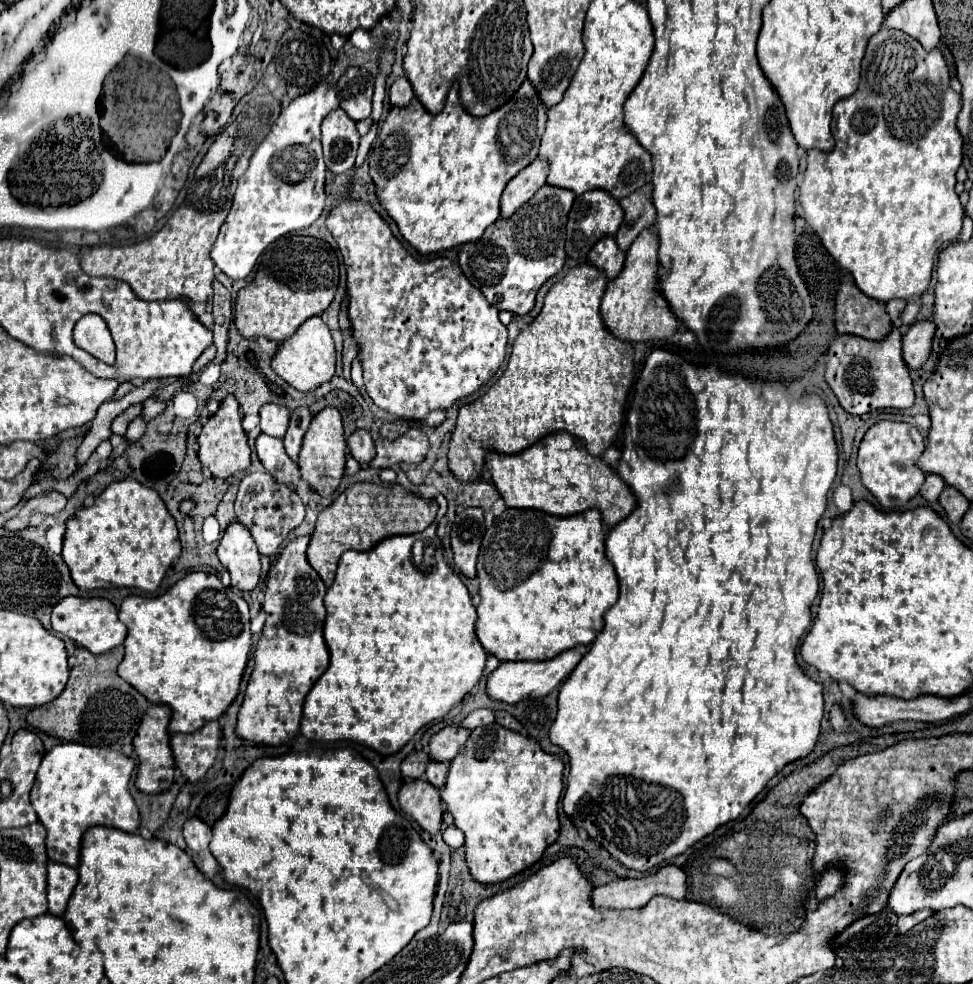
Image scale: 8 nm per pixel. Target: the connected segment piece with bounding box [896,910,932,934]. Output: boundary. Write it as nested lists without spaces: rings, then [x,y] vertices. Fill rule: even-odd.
[[[918,910],[918,912],[908,914],[908,916],[898,916],[898,922],[896,922],[898,934],[906,934],[906,932],[912,930],[916,924],[920,924],[922,920],[926,920],[928,916],[932,916],[932,910]]]

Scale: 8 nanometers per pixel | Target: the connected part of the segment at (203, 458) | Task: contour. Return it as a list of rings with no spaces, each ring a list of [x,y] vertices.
[[[226,396],[220,402],[220,410],[210,416],[210,420],[204,424],[200,436],[198,436],[198,458],[202,462],[204,468],[208,468],[214,476],[226,480],[236,472],[244,472],[250,468],[252,460],[250,460],[250,446],[248,446],[248,438],[246,432],[242,428],[242,414],[240,414],[240,406],[236,402],[234,396]]]

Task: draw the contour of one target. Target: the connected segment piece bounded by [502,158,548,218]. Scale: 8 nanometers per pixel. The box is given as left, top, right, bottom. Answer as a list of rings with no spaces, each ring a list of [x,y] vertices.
[[[536,158],[516,180],[510,180],[510,184],[504,188],[502,194],[502,216],[512,216],[524,202],[528,202],[542,186],[548,176],[548,164],[544,160]]]

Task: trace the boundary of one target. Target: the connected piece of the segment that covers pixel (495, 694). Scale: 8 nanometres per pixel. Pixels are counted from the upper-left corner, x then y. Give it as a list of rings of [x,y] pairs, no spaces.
[[[574,648],[574,650],[566,650],[566,652],[558,654],[556,658],[548,660],[548,662],[502,662],[494,672],[488,674],[486,694],[488,694],[488,698],[506,702],[506,704],[516,704],[526,698],[542,698],[542,696],[550,694],[576,668],[580,658],[582,658],[580,650]]]

